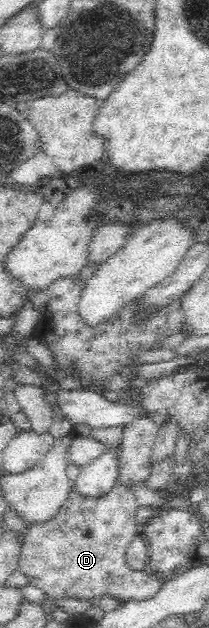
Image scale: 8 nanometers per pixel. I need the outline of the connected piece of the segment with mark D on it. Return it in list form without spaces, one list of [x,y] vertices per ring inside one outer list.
[[[116,483],[113,490],[102,497],[82,495],[81,501],[80,504],[77,500],[65,500],[55,518],[28,526],[18,559],[18,569],[28,578],[28,584],[43,590],[44,596],[52,600],[76,598],[95,602],[99,597],[108,595],[124,603],[131,599],[141,600],[153,596],[159,590],[163,579],[144,571],[135,573],[125,567],[126,549],[139,536],[138,523],[135,521],[138,505],[133,492]]]

